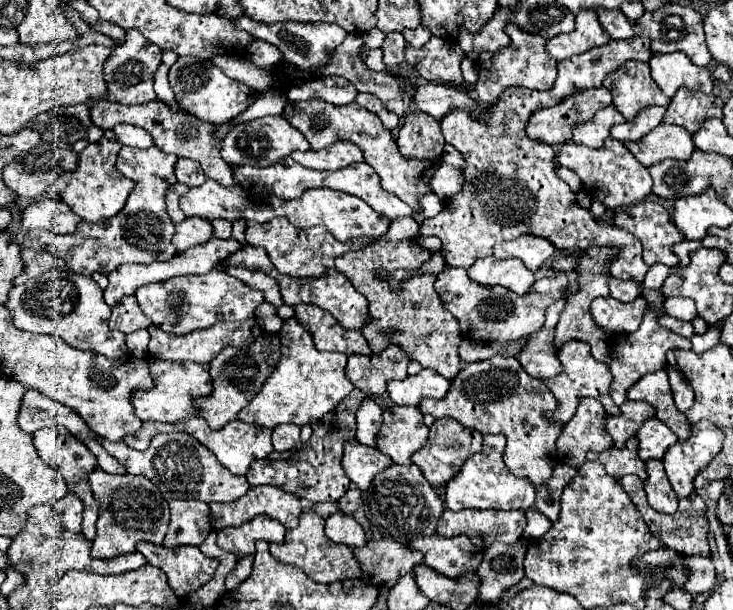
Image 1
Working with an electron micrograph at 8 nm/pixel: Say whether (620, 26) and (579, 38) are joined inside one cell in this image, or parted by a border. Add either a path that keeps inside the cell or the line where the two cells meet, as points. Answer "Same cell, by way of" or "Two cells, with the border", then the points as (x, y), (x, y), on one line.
Two cells, with the border (596, 11), (598, 14), (598, 21), (600, 22), (600, 25), (604, 28), (604, 31), (606, 31), (607, 36), (610, 36), (611, 40)

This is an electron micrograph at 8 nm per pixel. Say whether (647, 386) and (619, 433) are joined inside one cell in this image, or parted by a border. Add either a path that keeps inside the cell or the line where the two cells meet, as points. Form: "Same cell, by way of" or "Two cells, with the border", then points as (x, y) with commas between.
Two cells, with the border (627, 400), (647, 401), (648, 403), (650, 403), (650, 405), (652, 405), (652, 407), (654, 407), (655, 416)

